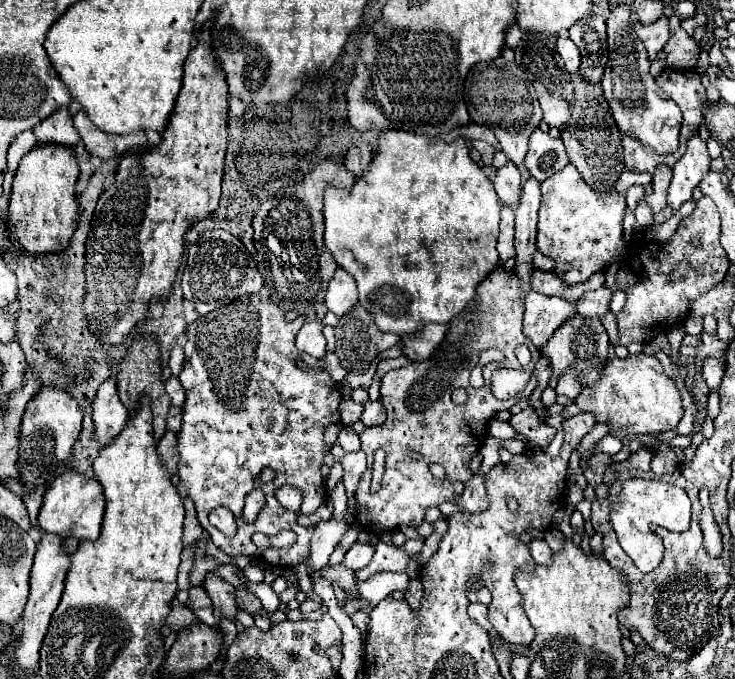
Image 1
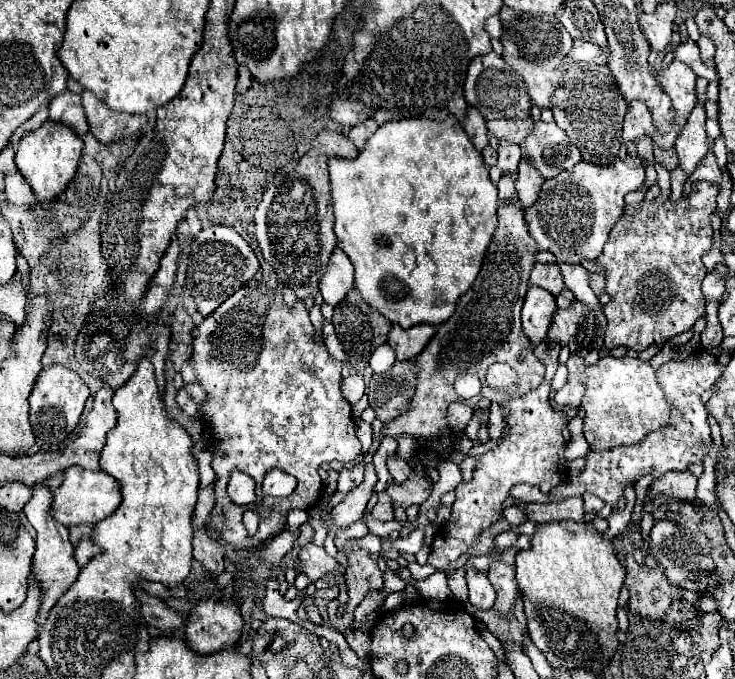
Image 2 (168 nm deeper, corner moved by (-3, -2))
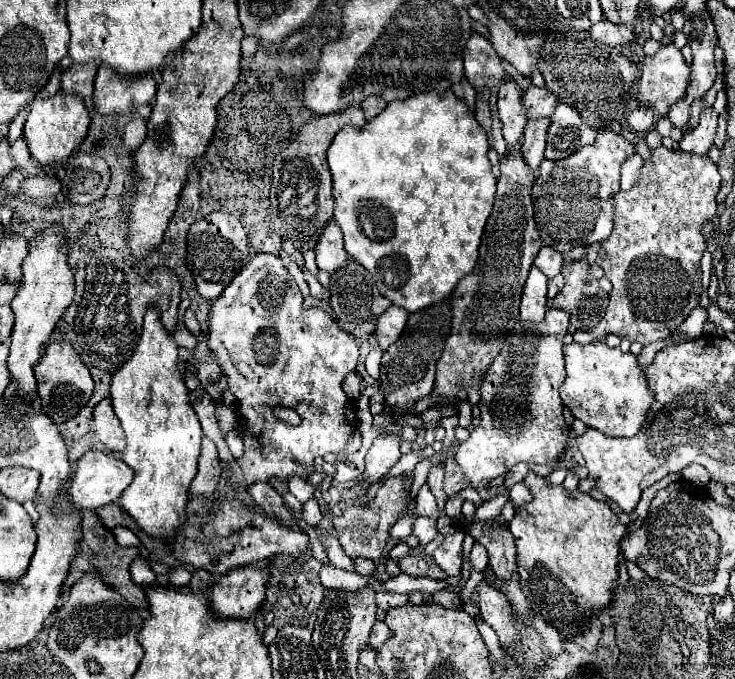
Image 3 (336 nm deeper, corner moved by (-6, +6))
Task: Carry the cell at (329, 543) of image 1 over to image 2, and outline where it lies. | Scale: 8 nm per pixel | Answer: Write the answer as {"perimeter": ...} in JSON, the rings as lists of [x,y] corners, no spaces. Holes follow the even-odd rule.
{"perimeter":[[[368,462],[364,482],[360,486],[356,486],[352,492],[348,492],[348,496],[338,506],[332,508],[332,530],[334,530],[334,534],[338,534],[338,530],[348,528],[350,524],[354,524],[356,520],[362,518],[366,502],[372,496],[372,488],[374,488],[376,480],[378,478],[376,478],[374,466],[372,466],[372,462]]]}

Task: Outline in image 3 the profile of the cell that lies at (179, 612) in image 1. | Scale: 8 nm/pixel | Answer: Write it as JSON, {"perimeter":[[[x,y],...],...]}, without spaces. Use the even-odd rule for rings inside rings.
{"perimeter":[[[85,510],[83,512],[83,520],[81,520],[81,530],[83,530],[83,540],[81,540],[81,550],[77,554],[77,558],[73,560],[71,564],[71,570],[69,570],[69,576],[63,584],[63,590],[61,590],[61,598],[67,600],[67,592],[71,590],[71,586],[85,574],[89,572],[95,572],[99,574],[115,592],[123,594],[125,600],[129,600],[129,604],[137,606],[137,608],[147,608],[147,598],[145,598],[145,592],[141,586],[133,584],[131,580],[131,574],[129,574],[129,560],[135,560],[139,556],[139,548],[121,548],[117,542],[115,542],[115,536],[109,528],[105,528],[99,520],[99,516],[93,512],[93,510]]]}

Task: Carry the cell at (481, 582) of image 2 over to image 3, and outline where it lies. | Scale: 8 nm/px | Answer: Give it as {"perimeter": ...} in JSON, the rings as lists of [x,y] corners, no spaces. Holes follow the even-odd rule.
{"perimeter":[[[479,542],[473,544],[473,550],[471,550],[471,554],[469,554],[469,564],[471,564],[477,572],[483,572],[483,570],[487,568],[487,564],[489,564],[487,550],[485,550]]]}

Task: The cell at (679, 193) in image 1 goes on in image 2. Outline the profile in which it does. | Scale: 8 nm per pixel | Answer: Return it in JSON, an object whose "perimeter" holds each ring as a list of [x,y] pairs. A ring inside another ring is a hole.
{"perimeter":[[[696,104],[692,114],[688,116],[688,122],[684,124],[684,130],[680,132],[676,140],[676,154],[678,154],[678,166],[690,178],[690,174],[696,170],[700,160],[710,152],[708,140],[706,140],[706,130],[704,130],[706,114],[704,106]]]}

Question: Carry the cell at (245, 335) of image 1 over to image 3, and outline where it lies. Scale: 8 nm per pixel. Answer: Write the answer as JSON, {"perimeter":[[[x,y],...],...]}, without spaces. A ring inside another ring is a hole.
{"perimeter":[[[255,254],[213,302],[211,314],[209,348],[217,354],[229,390],[237,396],[237,410],[245,424],[245,454],[231,466],[233,486],[247,490],[247,486],[255,482],[267,482],[269,476],[285,480],[287,476],[299,474],[305,478],[305,470],[297,466],[297,462],[303,462],[313,470],[315,456],[325,456],[333,450],[341,452],[353,436],[351,426],[355,426],[355,410],[351,408],[355,404],[341,390],[341,384],[345,376],[357,368],[357,342],[321,308],[303,308],[303,294],[281,258],[275,254]],[[277,404],[293,408],[301,416],[301,424],[289,426],[287,422],[277,420],[273,414]]]}

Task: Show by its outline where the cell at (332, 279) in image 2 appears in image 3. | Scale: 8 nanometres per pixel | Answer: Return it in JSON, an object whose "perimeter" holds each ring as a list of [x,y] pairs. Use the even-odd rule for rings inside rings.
{"perimeter":[[[335,222],[325,224],[325,228],[321,230],[315,246],[315,254],[317,254],[317,266],[327,274],[335,272],[345,264],[347,252],[343,248],[343,234]]]}

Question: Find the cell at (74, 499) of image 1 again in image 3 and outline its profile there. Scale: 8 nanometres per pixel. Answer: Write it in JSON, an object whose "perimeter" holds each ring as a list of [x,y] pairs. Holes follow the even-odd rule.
{"perimeter":[[[91,450],[77,460],[77,466],[67,484],[67,490],[69,490],[69,498],[75,504],[75,508],[97,510],[101,506],[115,502],[123,494],[123,490],[131,484],[131,480],[133,480],[131,468],[117,454],[109,450]]]}

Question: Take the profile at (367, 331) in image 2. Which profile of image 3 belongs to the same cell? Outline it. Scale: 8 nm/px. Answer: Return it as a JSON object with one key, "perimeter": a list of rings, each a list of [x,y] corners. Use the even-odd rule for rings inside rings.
{"perimeter":[[[347,258],[347,264],[343,268],[337,268],[329,280],[331,280],[329,282],[331,284],[329,286],[331,308],[333,308],[333,312],[337,312],[337,324],[353,338],[367,340],[369,336],[373,336],[379,314],[383,314],[383,310],[387,310],[391,304],[391,300],[387,300],[385,296],[379,294],[373,276],[359,262],[355,262],[353,258]]]}

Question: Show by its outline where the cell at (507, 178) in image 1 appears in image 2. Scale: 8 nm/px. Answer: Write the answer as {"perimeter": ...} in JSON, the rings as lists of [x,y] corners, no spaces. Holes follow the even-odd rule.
{"perimeter":[[[500,144],[500,148],[498,148],[498,164],[496,166],[502,170],[502,174],[516,176],[520,160],[522,160],[522,152],[520,152],[518,144]]]}

